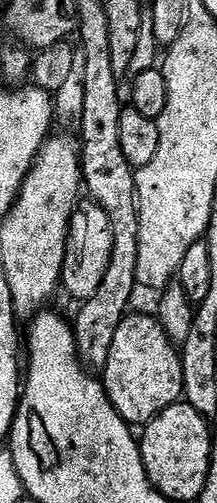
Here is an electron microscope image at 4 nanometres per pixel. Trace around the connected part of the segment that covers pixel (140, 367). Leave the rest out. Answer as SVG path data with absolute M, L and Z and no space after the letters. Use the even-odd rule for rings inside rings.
M124 317L113 342L112 356L104 367L105 394L114 410L130 427L148 427L156 412L161 412L179 396L183 360L167 333L154 318Z

